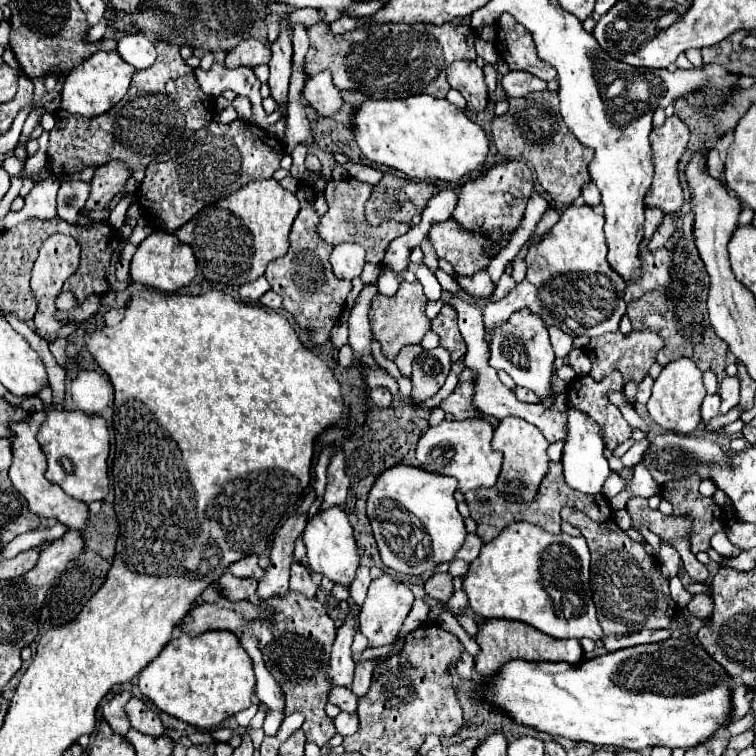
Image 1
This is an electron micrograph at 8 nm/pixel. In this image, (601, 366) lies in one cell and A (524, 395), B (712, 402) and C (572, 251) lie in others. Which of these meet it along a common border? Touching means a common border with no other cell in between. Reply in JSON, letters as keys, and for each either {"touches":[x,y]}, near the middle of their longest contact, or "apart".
{"A":"apart","B":"apart","C":{"touches":[605,333]}}

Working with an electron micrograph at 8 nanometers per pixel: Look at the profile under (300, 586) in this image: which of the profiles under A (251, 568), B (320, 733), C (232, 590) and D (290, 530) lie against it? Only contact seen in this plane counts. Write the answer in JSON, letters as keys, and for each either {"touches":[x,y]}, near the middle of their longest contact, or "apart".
{"A":"apart","B":{"touches":[301,593]},"C":"apart","D":{"touches":[289,574]}}

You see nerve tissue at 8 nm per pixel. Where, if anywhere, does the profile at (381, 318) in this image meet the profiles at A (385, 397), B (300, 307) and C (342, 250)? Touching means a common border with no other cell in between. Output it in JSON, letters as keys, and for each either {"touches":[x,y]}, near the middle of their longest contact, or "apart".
{"A":"apart","B":"apart","C":"apart"}

